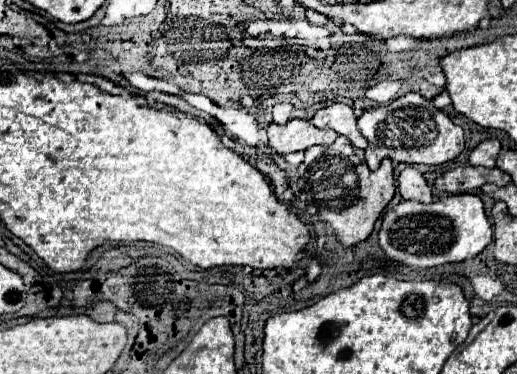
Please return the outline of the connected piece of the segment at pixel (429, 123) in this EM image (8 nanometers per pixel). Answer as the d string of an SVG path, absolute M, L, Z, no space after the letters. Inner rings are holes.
M407 92L405 96L393 100L387 106L369 108L359 118L359 130L369 140L365 150L365 162L371 170L379 168L383 158L405 164L427 164L437 166L453 160L463 150L463 128L453 124L447 114L435 110L429 100L417 92Z

